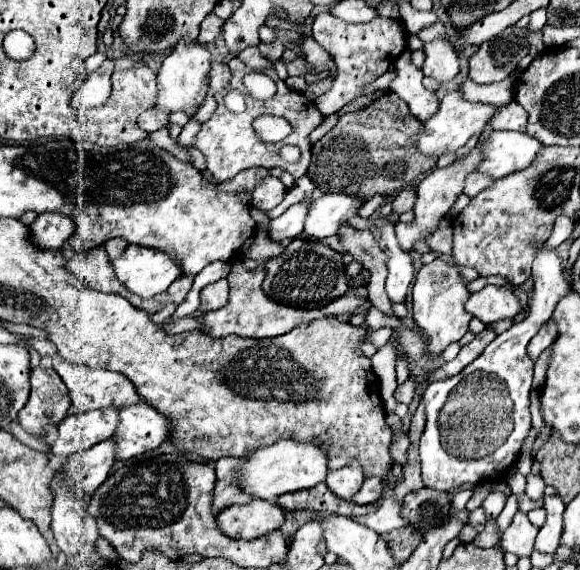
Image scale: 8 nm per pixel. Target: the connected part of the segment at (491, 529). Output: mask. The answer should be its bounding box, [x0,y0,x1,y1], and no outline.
[472,519,498,549]

